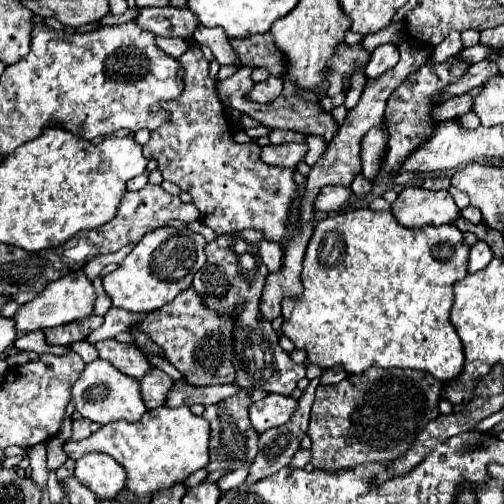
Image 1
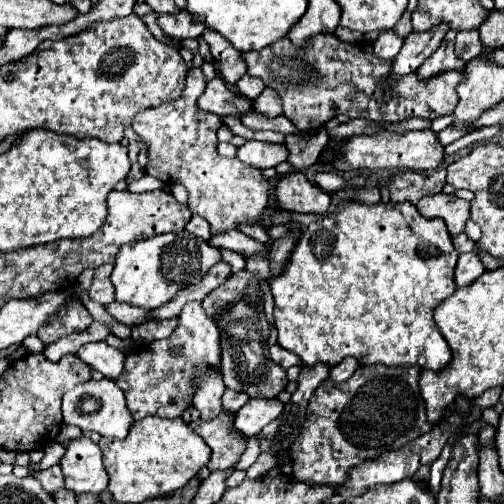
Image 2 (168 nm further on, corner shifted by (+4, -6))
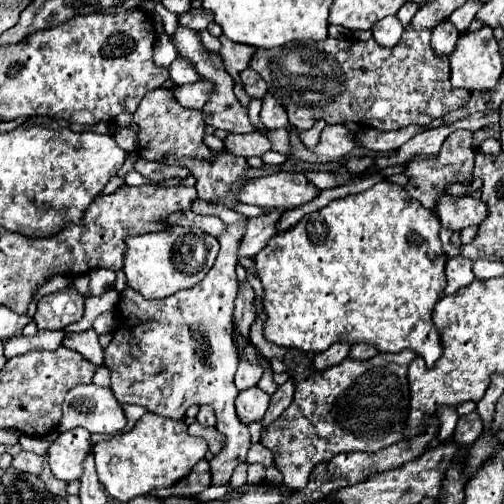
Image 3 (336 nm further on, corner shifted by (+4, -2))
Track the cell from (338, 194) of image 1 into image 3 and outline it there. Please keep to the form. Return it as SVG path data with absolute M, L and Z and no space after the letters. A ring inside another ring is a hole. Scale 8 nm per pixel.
M275 172L247 180L247 184L239 190L239 200L285 212L311 202L317 194L319 188L311 184L303 172Z

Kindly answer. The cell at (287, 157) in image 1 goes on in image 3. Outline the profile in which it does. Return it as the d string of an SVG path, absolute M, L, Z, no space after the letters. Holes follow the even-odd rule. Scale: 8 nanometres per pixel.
M251 132L251 134L229 134L225 140L225 150L235 154L235 156L243 156L243 158L251 158L251 156L263 156L265 152L271 150L271 142L267 138L265 132Z

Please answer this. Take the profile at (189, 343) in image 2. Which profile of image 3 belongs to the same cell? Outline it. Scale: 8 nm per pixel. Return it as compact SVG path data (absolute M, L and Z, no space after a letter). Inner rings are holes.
M237 222L227 226L223 236L219 238L221 250L219 256L213 264L213 268L207 272L207 276L193 288L175 292L173 296L165 300L145 300L131 288L125 288L121 292L119 304L117 304L117 316L119 316L119 326L113 332L111 344L105 348L105 366L111 370L111 390L119 404L137 404L145 406L149 412L167 416L167 418L183 418L187 408L197 404L209 404L215 410L217 418L217 430L225 434L227 442L223 450L211 460L211 480L213 486L223 486L229 482L233 470L245 462L249 446L251 446L251 436L249 428L241 424L241 420L235 414L235 396L237 388L233 384L233 376L237 372L237 348L233 342L231 334L231 324L233 324L233 300L237 296L237 276L235 276L235 266L237 266L237 246L239 240L245 232L245 222Z

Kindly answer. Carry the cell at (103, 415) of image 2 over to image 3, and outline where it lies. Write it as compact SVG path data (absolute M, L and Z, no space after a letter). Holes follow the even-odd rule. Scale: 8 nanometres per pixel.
M83 384L67 392L63 402L63 418L59 430L71 430L83 426L91 434L119 434L127 426L121 404L113 396L111 388Z

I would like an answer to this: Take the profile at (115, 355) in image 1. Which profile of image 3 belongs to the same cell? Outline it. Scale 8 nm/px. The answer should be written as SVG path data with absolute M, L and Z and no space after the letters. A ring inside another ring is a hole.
M85 330L85 332L69 332L63 340L65 348L71 348L85 356L85 360L93 362L95 366L105 364L105 350L99 344L99 334L95 330Z

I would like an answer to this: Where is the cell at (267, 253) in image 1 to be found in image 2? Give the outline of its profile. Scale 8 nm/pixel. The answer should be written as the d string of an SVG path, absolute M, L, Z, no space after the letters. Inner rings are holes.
M227 230L223 234L211 234L209 244L215 246L215 248L227 248L227 250L233 250L233 252L243 252L245 256L251 256L255 252L265 254L265 246L261 242L245 236L239 230Z

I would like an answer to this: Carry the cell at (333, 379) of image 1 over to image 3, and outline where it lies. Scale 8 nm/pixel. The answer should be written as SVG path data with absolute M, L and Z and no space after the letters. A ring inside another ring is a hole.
M353 344L351 352L349 352L349 358L353 358L353 360L367 360L367 358L371 358L375 354L377 354L377 350L371 344Z

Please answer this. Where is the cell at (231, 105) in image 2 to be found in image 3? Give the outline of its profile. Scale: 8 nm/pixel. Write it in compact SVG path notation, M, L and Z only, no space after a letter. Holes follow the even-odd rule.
M199 80L195 84L185 84L185 86L175 86L173 94L177 98L177 102L185 108L195 108L201 110L203 104L209 100L209 96L213 94L215 84L211 80Z

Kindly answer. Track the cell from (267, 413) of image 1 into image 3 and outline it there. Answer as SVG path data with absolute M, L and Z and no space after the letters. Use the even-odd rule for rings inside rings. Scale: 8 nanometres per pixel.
M257 386L239 392L239 396L235 398L235 408L237 408L239 420L243 424L261 420L269 408L269 402L271 402L271 396L265 394L263 390L259 390Z

